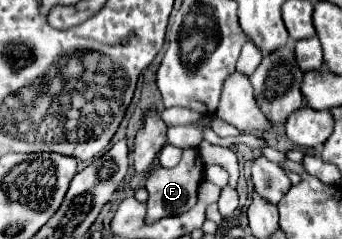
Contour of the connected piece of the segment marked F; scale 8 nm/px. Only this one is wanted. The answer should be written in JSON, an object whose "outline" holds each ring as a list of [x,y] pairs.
{"outline":[[[185,149],[179,165],[171,167],[171,169],[163,169],[157,167],[149,173],[147,179],[147,191],[149,191],[149,201],[147,201],[147,219],[149,221],[157,221],[159,217],[167,217],[167,215],[179,215],[187,209],[191,209],[197,201],[197,187],[203,179],[203,161],[199,155],[199,149]]]}

